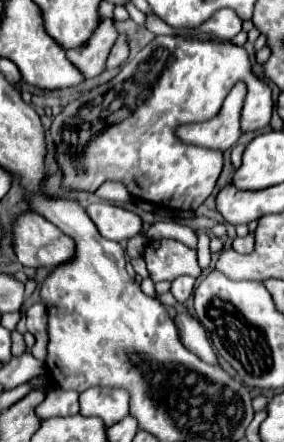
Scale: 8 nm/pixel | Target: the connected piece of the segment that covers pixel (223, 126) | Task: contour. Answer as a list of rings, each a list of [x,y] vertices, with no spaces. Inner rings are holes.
[[[235,87],[227,95],[217,117],[213,117],[211,121],[205,121],[205,123],[193,123],[193,125],[179,127],[177,135],[185,143],[219,149],[219,151],[231,149],[241,135],[239,115],[241,115],[243,99],[245,99],[245,87]]]

